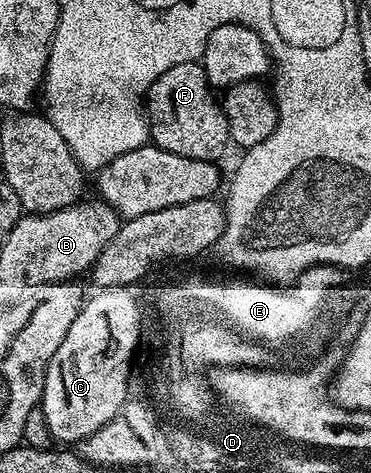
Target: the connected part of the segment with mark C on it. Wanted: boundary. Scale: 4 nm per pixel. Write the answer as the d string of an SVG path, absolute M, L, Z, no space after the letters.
M132 288L103 289L93 294L82 304L75 323L63 335L59 351L51 359L45 372L45 382L41 392L40 408L47 419L54 442L65 447L73 447L86 441L99 427L113 420L122 412L125 396L129 393L129 364L133 361L133 352L141 338L141 306Z

